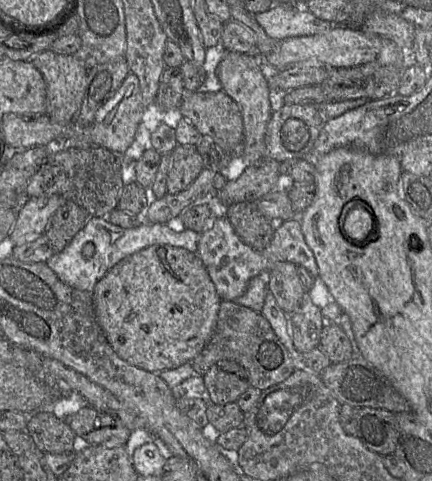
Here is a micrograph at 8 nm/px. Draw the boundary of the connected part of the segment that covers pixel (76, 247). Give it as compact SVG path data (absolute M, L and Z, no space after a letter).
M90 216L86 225L61 251L46 261L48 267L65 284L92 293L96 283L123 258L152 245L171 245L197 252L200 233L190 229L172 231L165 223L142 223L135 228L122 228L104 218Z

